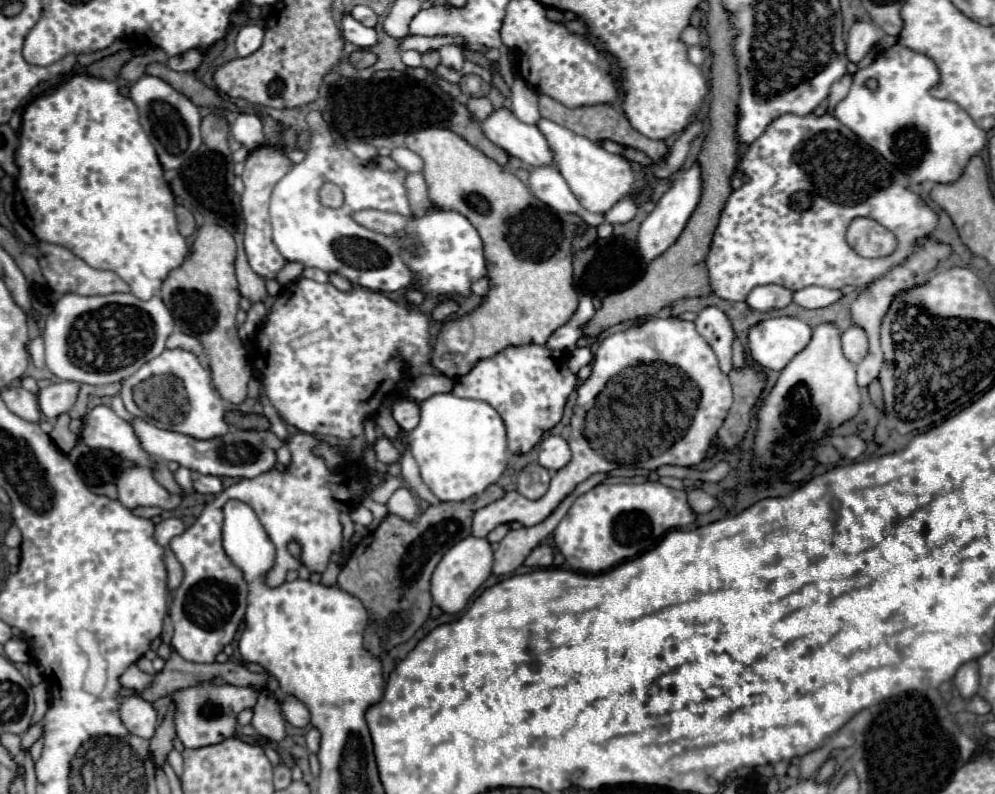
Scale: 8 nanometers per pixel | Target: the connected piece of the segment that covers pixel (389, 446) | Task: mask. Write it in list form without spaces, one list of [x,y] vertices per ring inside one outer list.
[[[379,437],[375,441],[375,453],[377,453],[377,459],[385,465],[391,465],[391,463],[399,461],[399,451],[395,449],[395,445],[387,437]]]

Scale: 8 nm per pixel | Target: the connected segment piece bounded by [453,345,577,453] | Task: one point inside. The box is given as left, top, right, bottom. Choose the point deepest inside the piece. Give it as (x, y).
(528, 386)

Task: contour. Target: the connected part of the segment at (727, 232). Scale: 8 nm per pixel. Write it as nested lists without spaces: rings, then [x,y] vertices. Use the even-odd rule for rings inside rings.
[[[787,113],[787,115],[781,115],[777,117],[777,121],[773,121],[765,133],[753,141],[753,145],[749,145],[747,153],[743,155],[743,159],[739,161],[739,169],[747,175],[747,183],[743,183],[741,189],[733,191],[723,213],[721,213],[721,221],[715,229],[715,235],[713,235],[713,243],[711,243],[711,249],[709,249],[709,255],[707,255],[707,271],[709,271],[709,281],[711,281],[711,289],[715,295],[727,299],[727,301],[745,301],[745,297],[749,295],[749,291],[753,287],[759,287],[759,285],[769,285],[769,283],[775,283],[775,285],[783,285],[787,287],[789,291],[799,291],[803,287],[809,287],[809,285],[819,285],[819,287],[827,287],[827,289],[841,289],[845,285],[853,285],[857,289],[863,289],[869,281],[873,281],[873,277],[879,277],[881,273],[887,273],[893,265],[901,263],[913,249],[913,241],[921,239],[921,237],[929,237],[931,231],[935,229],[937,225],[937,215],[931,211],[929,205],[923,203],[923,199],[919,195],[915,195],[913,191],[907,189],[907,177],[899,171],[899,169],[893,169],[893,165],[889,165],[889,161],[885,161],[877,151],[873,151],[869,145],[865,145],[849,127],[845,127],[843,123],[839,123],[833,115],[823,115],[823,117],[817,117],[817,115],[793,115],[793,113]],[[855,217],[869,217],[869,219],[875,219],[877,223],[881,223],[885,229],[889,229],[895,237],[897,237],[897,247],[891,255],[887,257],[877,257],[877,259],[865,259],[861,255],[857,255],[845,241],[845,231],[849,227],[849,223],[855,219]]]

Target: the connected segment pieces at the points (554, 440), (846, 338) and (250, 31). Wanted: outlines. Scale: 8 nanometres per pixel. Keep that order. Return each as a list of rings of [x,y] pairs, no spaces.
[[[549,435],[539,443],[539,463],[549,469],[549,471],[557,471],[561,467],[565,467],[571,459],[571,449],[567,445],[567,441],[559,435]]]
[[[849,327],[843,335],[841,335],[841,347],[843,347],[843,355],[851,361],[851,363],[861,363],[869,343],[865,341],[865,333],[861,333],[861,329],[857,327]]]
[[[245,25],[237,33],[235,47],[241,57],[247,57],[247,55],[255,53],[261,47],[261,43],[263,43],[263,29],[257,25]]]

